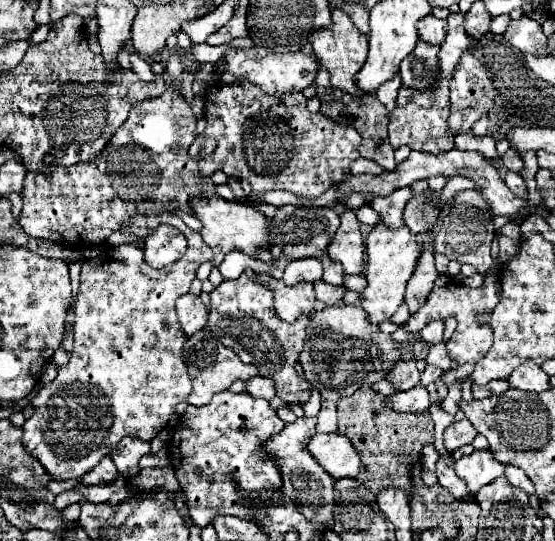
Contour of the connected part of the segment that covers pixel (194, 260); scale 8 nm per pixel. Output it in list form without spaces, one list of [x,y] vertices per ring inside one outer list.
[[[165,211],[159,215],[135,215],[131,225],[125,225],[121,231],[145,240],[149,229],[159,223],[173,225],[187,237],[187,251],[173,265],[163,269],[149,267],[142,259],[143,248],[137,245],[119,245],[109,249],[105,255],[83,263],[81,289],[75,303],[75,343],[71,359],[59,369],[57,377],[43,385],[43,389],[33,397],[31,405],[35,413],[23,423],[23,445],[39,459],[39,463],[43,463],[45,471],[53,479],[81,479],[81,475],[91,471],[101,457],[109,455],[127,435],[151,441],[167,425],[175,407],[191,395],[191,379],[183,357],[187,335],[177,321],[175,301],[189,291],[199,265],[213,255],[201,235],[189,229],[175,213]]]

